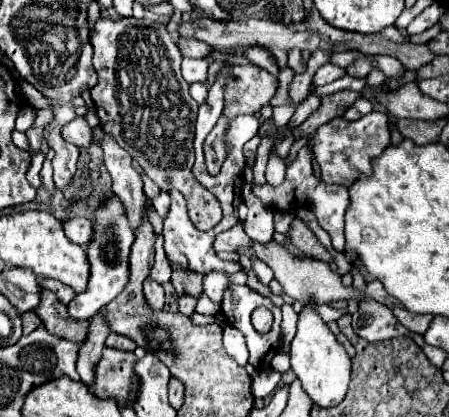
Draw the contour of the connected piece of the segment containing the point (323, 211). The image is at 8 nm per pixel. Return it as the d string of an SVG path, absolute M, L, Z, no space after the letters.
M304 145L298 151L296 161L286 171L284 185L280 185L280 187L272 187L268 183L266 185L252 185L252 193L264 205L268 205L268 207L274 207L276 205L276 209L282 209L282 211L292 211L292 209L304 205L304 203L310 203L312 211L318 217L318 223L332 237L332 247L336 251L340 251L340 253L344 251L344 213L346 213L348 203L350 203L348 188L342 185L325 184L314 177L314 173L312 173L312 147L310 145Z

